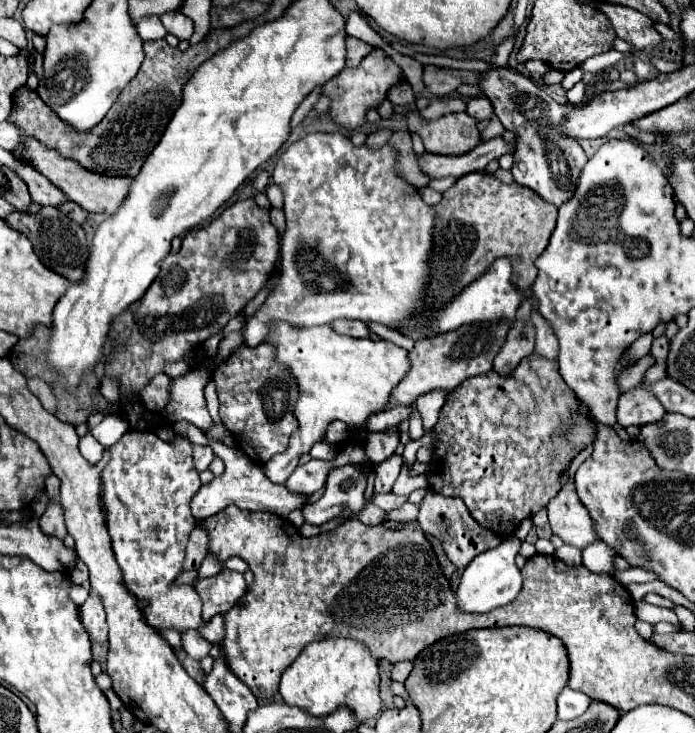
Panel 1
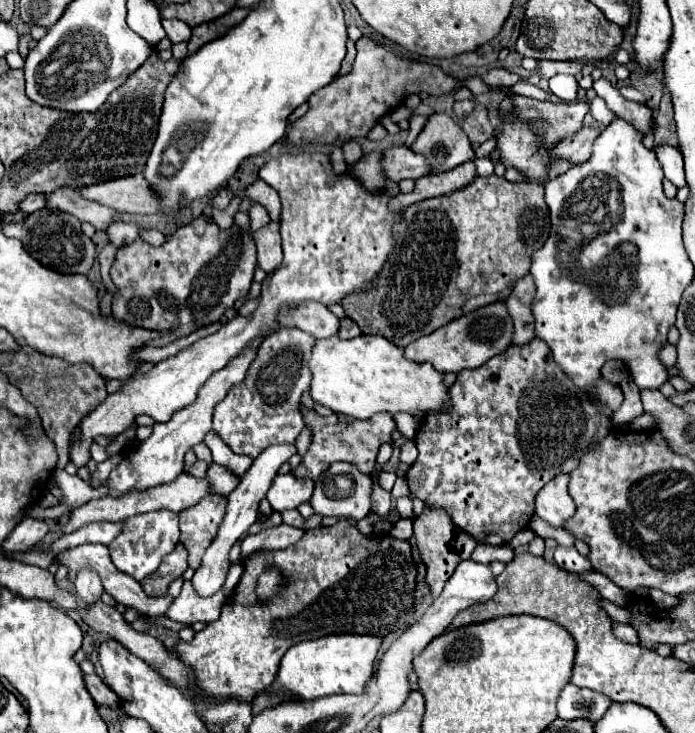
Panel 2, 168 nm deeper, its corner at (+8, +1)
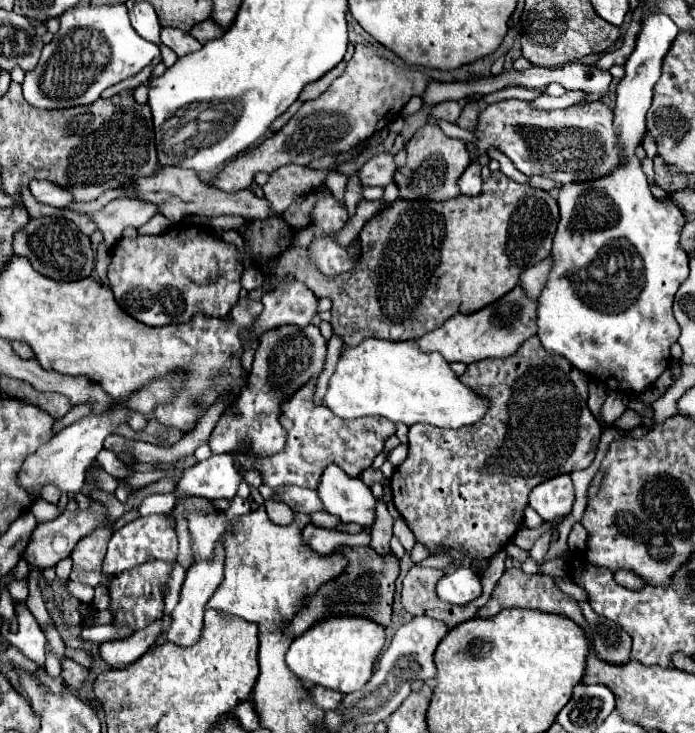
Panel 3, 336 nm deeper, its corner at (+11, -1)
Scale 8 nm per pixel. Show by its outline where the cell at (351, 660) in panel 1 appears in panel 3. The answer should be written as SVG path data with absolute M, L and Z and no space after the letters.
M334 616L332 620L324 620L324 624L308 628L304 636L296 636L286 652L286 664L306 684L350 694L364 688L370 680L384 642L384 626L372 624L372 620L360 616Z

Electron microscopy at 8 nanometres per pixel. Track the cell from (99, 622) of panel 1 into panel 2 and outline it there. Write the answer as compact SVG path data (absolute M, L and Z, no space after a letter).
M81 570L75 580L75 590L77 590L77 598L85 606L99 602L101 594L105 592L103 584L99 582L99 574L95 574L95 570Z

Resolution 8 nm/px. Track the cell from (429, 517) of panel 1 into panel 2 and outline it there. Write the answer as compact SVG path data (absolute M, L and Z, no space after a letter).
M425 506L417 520L419 522L413 522L413 534L417 538L417 546L421 550L421 558L427 564L427 584L429 584L433 596L439 596L441 590L443 590L443 584L453 574L457 564L467 560L473 554L473 550L477 548L479 542L475 538L471 538L463 530L459 530L459 538L453 538L457 526L451 522L451 516L445 510L439 510L437 506Z

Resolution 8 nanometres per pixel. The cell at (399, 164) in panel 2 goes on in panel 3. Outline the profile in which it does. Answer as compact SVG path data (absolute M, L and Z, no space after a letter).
M384 152L384 154L376 154L372 156L360 170L358 170L358 178L362 182L362 186L386 186L392 182L396 172L396 164L394 158Z

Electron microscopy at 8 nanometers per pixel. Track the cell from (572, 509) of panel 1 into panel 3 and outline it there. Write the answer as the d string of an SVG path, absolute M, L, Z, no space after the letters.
M568 474L554 476L552 480L538 484L530 492L530 506L542 516L544 522L568 514L572 510L572 504L574 504L574 486Z

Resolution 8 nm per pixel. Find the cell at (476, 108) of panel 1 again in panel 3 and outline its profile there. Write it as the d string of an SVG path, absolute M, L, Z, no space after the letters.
M448 100L448 102L440 102L436 106L432 106L430 110L430 116L436 118L436 120L446 120L446 122L454 122L462 112L462 106L460 102L454 102L454 100Z

